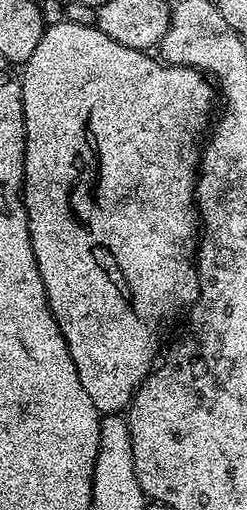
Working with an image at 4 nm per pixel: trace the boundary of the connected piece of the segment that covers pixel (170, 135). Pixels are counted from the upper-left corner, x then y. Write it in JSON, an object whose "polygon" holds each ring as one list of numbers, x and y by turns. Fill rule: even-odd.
{"polygon":[[67,21,54,22,46,25,45,35,39,40,35,52,31,52,29,59,24,62,22,70,25,71,20,71,19,74,25,117,23,197,29,221,31,248,35,252,35,264,39,268,43,288,47,292,49,307,67,340,71,360,75,360,79,384,83,384,87,396,91,396,91,404,95,404,95,408,100,410,102,415,121,414,133,401,133,393,141,387,145,377,159,361,159,355,162,353,161,341,164,340,165,333,172,328,173,321,181,313,182,317,197,303,197,297,201,295,201,281,197,275,197,175,203,149,201,141,206,137,214,117,215,86,202,71,194,67,171,66,164,60,158,60,156,57,153,59,153,56,143,50,123,48,123,44,115,44,111,36,103,36,103,32,99,32,96,26,71,24]]}

